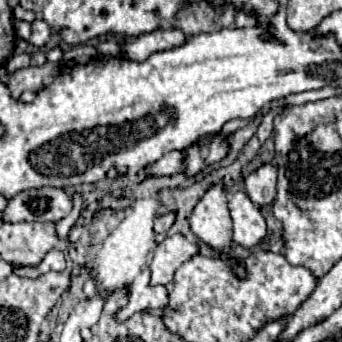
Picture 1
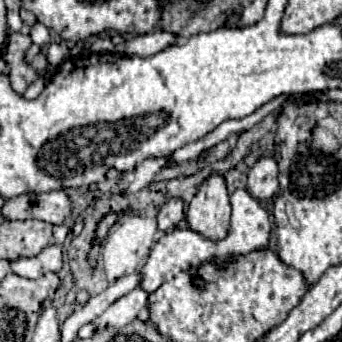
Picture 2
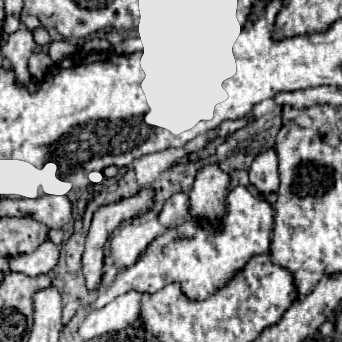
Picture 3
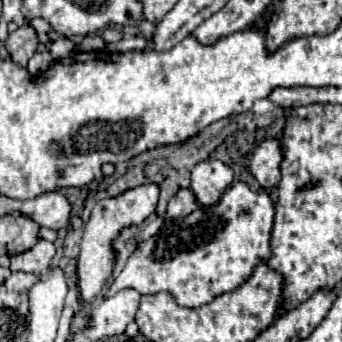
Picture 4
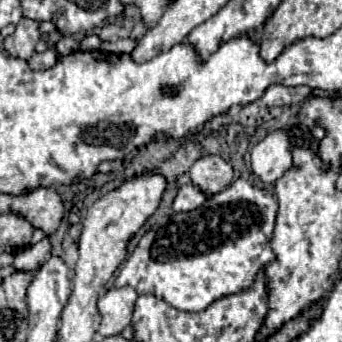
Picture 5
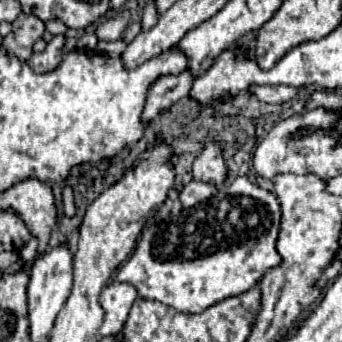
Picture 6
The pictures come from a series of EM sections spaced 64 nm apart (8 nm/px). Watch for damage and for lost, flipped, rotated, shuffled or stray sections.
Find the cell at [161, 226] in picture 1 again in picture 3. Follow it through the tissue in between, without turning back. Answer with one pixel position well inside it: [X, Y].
[176, 208]

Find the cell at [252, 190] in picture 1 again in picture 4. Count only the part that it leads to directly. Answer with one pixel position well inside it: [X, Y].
[265, 164]

